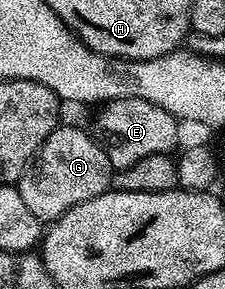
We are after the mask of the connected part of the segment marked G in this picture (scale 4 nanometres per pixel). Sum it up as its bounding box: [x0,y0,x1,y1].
[16,125,112,224]

